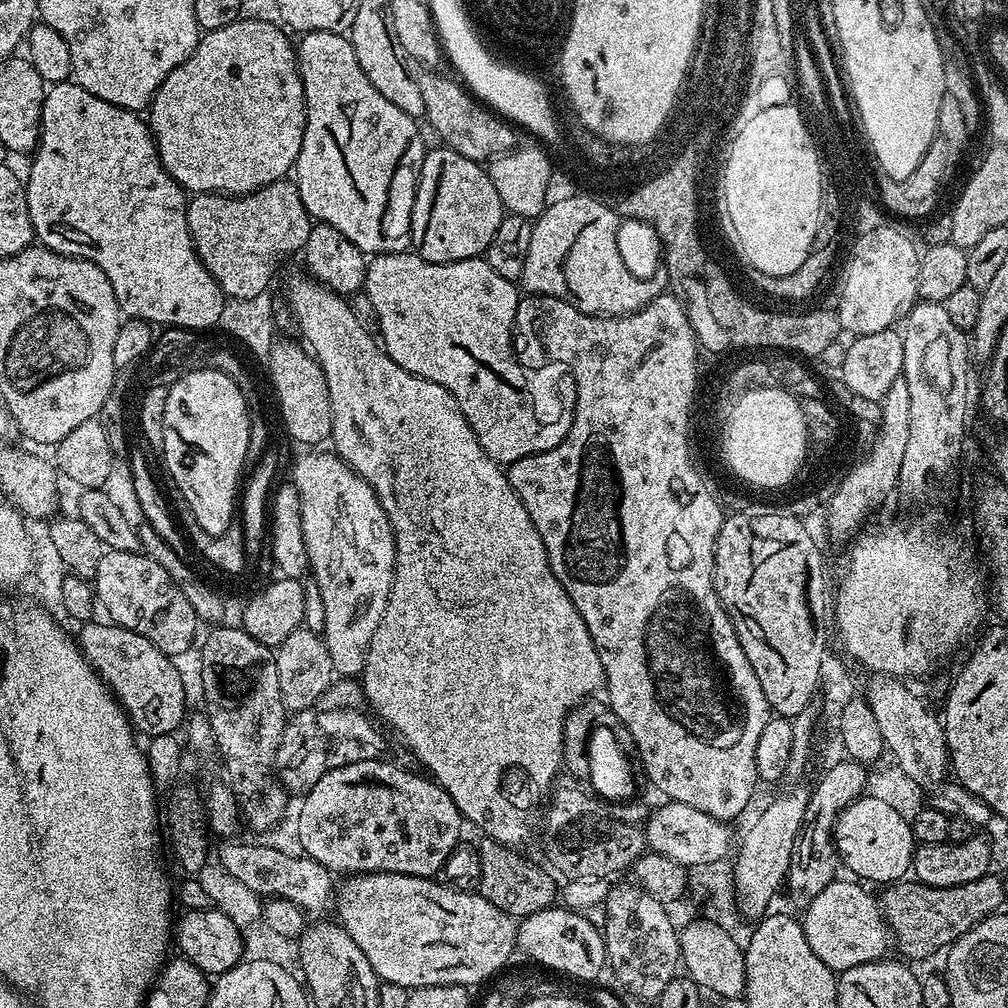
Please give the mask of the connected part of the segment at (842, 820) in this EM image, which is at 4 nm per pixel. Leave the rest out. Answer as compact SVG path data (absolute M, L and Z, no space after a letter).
M864 794L853 800L841 812L840 817L836 819L834 839L836 842L836 851L839 859L842 861L843 867L845 864L853 872L849 873L861 881L869 882L868 880L873 880L876 884L882 884L881 886L889 886L903 881L907 877L904 875L909 875L914 855L912 825L909 817L903 816L898 810L894 810L893 806L882 802L881 799Z

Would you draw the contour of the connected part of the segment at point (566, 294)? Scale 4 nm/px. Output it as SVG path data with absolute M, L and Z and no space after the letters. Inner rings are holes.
M572 194L565 200L553 199L533 223L526 266L518 284L534 296L570 298L579 312L606 316L627 316L661 295L656 278L640 279L626 268L618 252L621 217L610 204L585 200Z

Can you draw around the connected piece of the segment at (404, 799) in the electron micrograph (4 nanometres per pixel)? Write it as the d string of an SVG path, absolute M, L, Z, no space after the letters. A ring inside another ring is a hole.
M387 759L363 760L362 762L350 762L346 766L338 766L338 770L330 770L314 782L312 788L307 789L307 795L304 798L304 804L298 809L300 817L296 820L296 832L300 835L300 844L303 855L311 857L312 860L319 861L329 870L335 870L343 874L363 874L365 872L393 872L394 874L406 874L407 876L426 876L435 877L441 871L450 858L450 854L461 843L460 824L462 817L458 806L450 798L450 794L445 788L440 787L435 780L427 775L419 776L416 772L411 772L408 768L399 768L396 764L387 764Z

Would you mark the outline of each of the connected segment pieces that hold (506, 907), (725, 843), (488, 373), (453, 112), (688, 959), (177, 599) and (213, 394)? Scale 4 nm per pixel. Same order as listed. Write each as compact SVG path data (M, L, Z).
M491 838L481 839L480 854L480 895L488 899L498 910L513 918L523 918L538 910L546 910L557 903L556 880L544 868L531 864L520 852Z
M677 800L664 802L661 808L651 809L646 821L646 836L648 832L649 844L647 847L653 853L665 855L687 870L704 868L707 864L716 866L734 848L734 840L732 844L732 836L728 833L728 828L727 823L715 820L713 816L702 810L694 810L694 806L686 806Z
M408 250L386 252L373 255L368 260L368 277L365 280L366 295L373 303L373 308L377 310L377 322L380 324L378 336L382 341L384 351L388 353L390 358L394 358L394 362L398 362L398 366L402 366L402 370L426 378L430 382L438 382L438 386L446 386L446 390L450 390L450 394L460 404L460 408L465 414L507 410L514 403L513 397L506 394L508 387L520 381L518 366L521 361L512 353L512 332L514 333L516 328L516 311L522 299L517 285L511 280L502 278L502 274L498 274L498 270L491 268L487 259L484 258L459 260L449 264L435 264L434 262L426 262L418 254L412 253L411 256L410 253L411 251Z
M424 70L421 73L416 76L416 81L418 90L422 90L423 119L428 120L429 126L448 144L446 146L451 151L462 154L470 161L484 164L515 149L517 131L505 119L493 111L486 111L485 105L470 94L465 95L465 104L456 104L456 96L466 92L463 83L455 79L447 80L446 77L439 76L441 73L436 70Z
M696 920L679 929L680 959L688 979L694 981L705 992L725 996L732 1000L743 997L746 982L743 947L723 928L712 920Z
M105 551L94 577L94 596L99 607L101 604L108 611L107 619L111 623L134 634L142 634L142 638L168 656L182 654L182 650L187 650L190 642L194 642L198 619L193 606L170 574L143 551Z
M195 368L173 379L162 403L165 426L162 461L184 499L184 508L206 534L226 535L238 516L238 493L250 460L251 418L242 390L225 372Z

